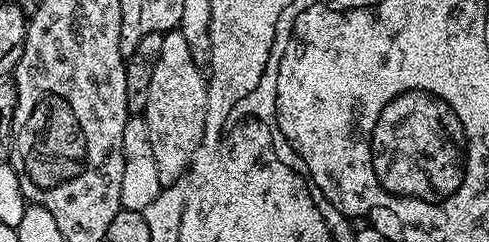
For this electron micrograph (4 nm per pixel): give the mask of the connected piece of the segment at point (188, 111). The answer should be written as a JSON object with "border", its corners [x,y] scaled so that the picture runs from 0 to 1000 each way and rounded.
{"border":[[[364,124],[333,136],[329,223],[305,339],[305,421],[288,467],[297,521],[305,521],[305,587],[321,669],[321,736],[339,769],[368,756],[384,723],[391,657],[419,554],[423,450],[423,335],[417,285],[395,256],[378,140]]]}

